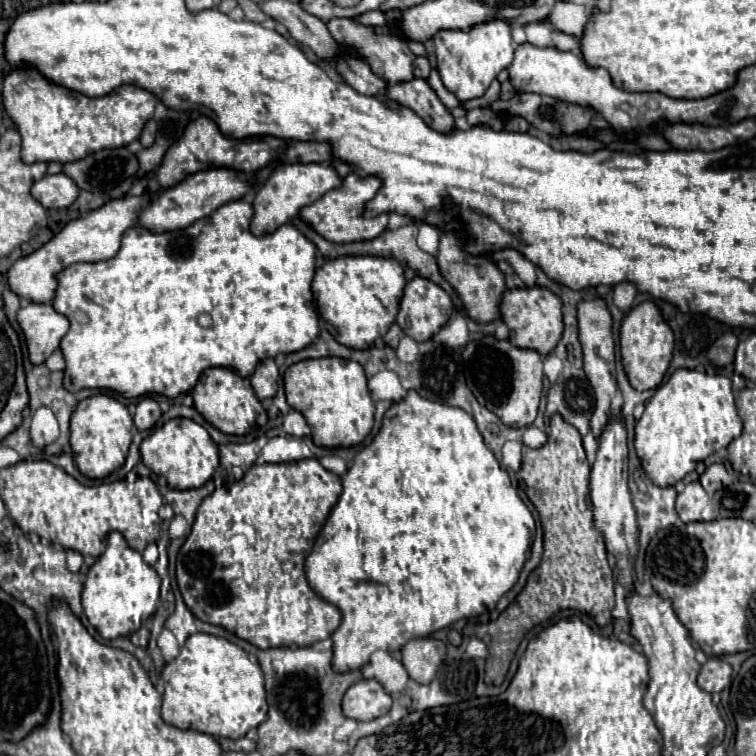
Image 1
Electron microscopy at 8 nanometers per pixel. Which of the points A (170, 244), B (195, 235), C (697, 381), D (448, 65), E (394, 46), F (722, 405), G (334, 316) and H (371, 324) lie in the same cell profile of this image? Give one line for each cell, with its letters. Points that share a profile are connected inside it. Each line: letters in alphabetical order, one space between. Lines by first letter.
A B
C F
D
E
G H

